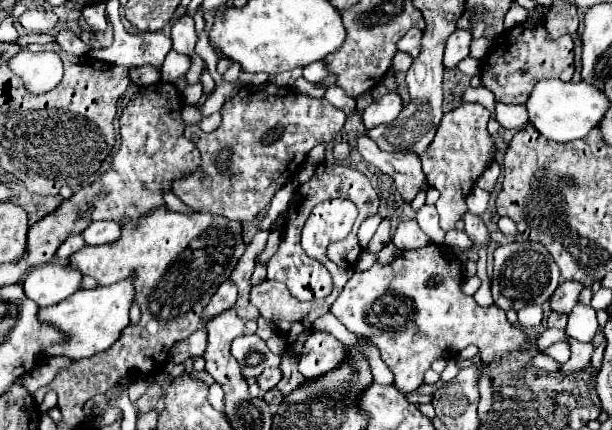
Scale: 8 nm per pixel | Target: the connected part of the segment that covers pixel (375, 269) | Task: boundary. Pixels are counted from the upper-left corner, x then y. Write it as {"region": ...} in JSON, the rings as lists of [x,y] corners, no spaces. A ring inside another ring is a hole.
{"region":[[[428,246],[412,252],[402,252],[394,262],[390,264],[374,264],[372,268],[364,272],[356,272],[344,286],[338,300],[332,304],[332,314],[358,338],[364,338],[372,342],[380,354],[386,366],[394,374],[394,386],[402,392],[414,392],[424,378],[424,372],[430,368],[430,364],[438,358],[454,358],[460,350],[464,350],[470,344],[476,344],[480,348],[482,362],[490,364],[498,358],[502,358],[508,352],[526,352],[534,346],[530,336],[522,332],[518,326],[510,324],[504,310],[498,306],[482,308],[474,302],[472,296],[462,294],[460,290],[462,280],[462,262],[458,256],[428,256]],[[388,292],[408,296],[408,298],[390,298],[390,302],[382,302],[382,296],[388,298]]]}

